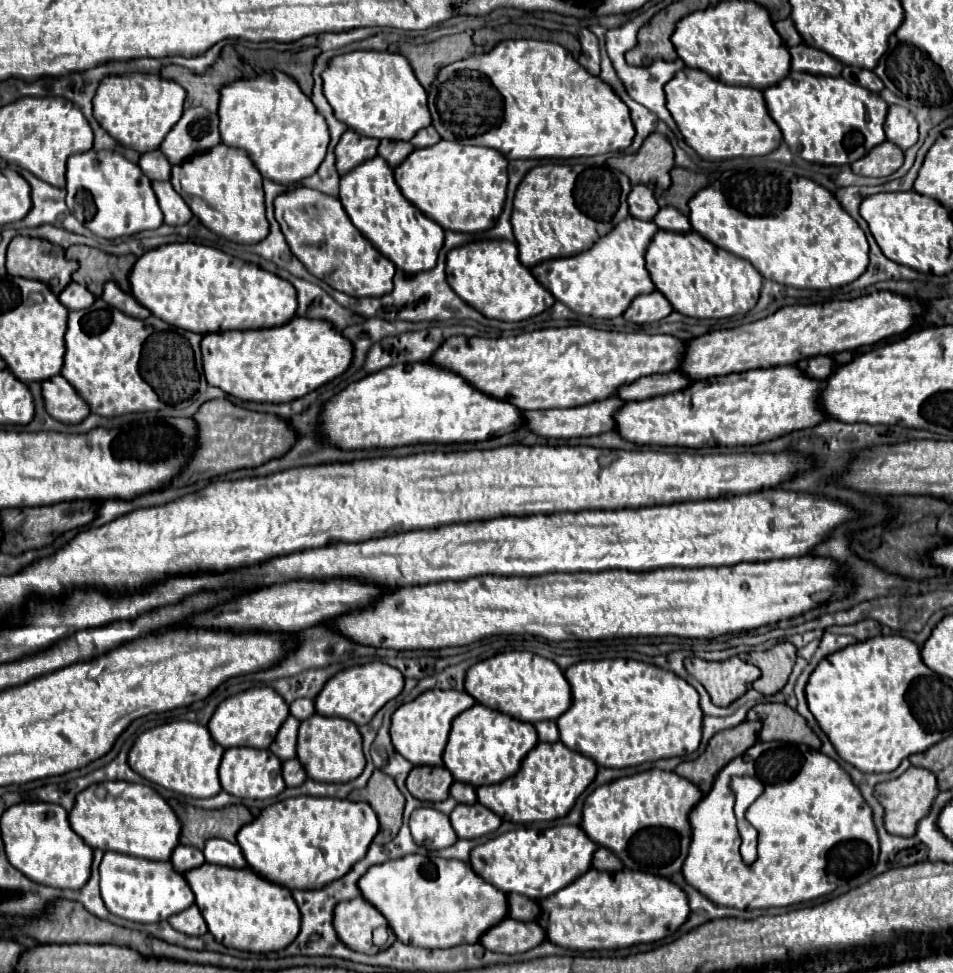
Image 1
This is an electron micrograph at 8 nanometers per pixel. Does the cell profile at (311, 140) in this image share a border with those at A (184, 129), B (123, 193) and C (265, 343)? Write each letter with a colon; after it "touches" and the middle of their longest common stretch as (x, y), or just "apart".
A: touches (218, 127)
B: apart
C: apart

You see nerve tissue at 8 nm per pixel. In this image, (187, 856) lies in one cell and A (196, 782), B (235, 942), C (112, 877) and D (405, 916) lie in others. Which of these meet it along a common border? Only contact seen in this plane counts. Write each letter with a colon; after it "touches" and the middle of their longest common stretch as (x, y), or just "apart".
A: apart
B: touches (194, 868)
C: touches (174, 867)
D: apart

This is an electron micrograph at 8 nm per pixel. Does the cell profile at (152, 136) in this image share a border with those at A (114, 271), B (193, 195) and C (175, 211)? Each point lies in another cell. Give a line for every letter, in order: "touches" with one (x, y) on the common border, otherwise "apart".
A: apart
B: apart
C: apart

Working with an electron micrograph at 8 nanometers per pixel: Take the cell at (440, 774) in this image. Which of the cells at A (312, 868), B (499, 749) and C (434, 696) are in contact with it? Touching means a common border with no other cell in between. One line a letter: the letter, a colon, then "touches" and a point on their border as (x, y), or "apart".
A: apart
B: touches (449, 772)
C: touches (429, 764)

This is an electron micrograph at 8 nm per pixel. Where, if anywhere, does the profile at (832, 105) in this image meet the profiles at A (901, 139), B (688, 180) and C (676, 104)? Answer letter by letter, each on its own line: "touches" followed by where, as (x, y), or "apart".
A: touches (884, 122)
B: apart
C: touches (771, 117)

